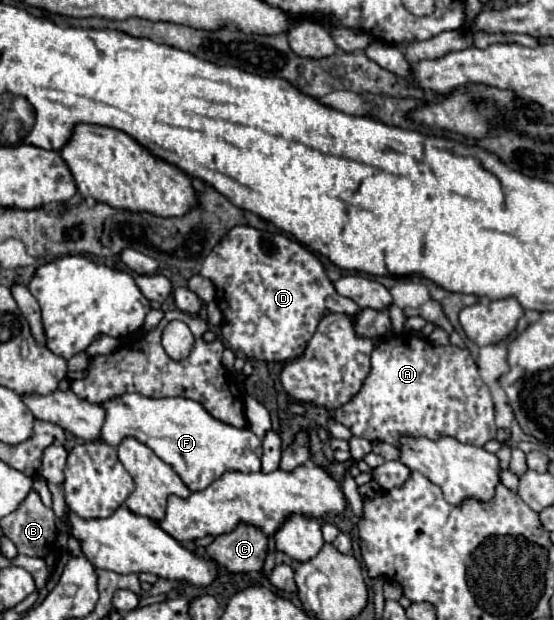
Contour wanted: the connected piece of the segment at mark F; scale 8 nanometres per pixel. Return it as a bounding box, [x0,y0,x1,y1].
[99,393,261,491]

